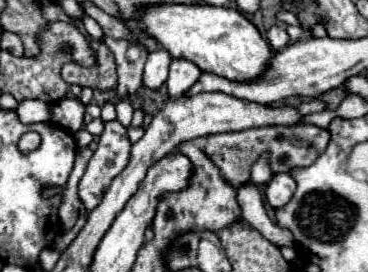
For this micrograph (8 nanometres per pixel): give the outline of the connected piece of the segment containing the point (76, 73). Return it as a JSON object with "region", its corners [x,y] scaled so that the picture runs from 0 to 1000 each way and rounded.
{"region":[[[198,66],[193,81],[231,125],[236,154],[269,199],[269,213],[264,213],[264,235],[253,250],[226,250],[226,243],[215,243],[204,228],[177,235],[171,257],[166,257],[171,294],[182,309],[209,309],[220,324],[236,316],[236,324],[253,324],[253,331],[264,324],[274,338],[313,324],[313,309],[318,309],[318,250],[313,250],[313,206],[307,206],[307,191],[274,147],[253,147],[231,118],[231,96],[226,96],[226,81],[215,66]]]}

